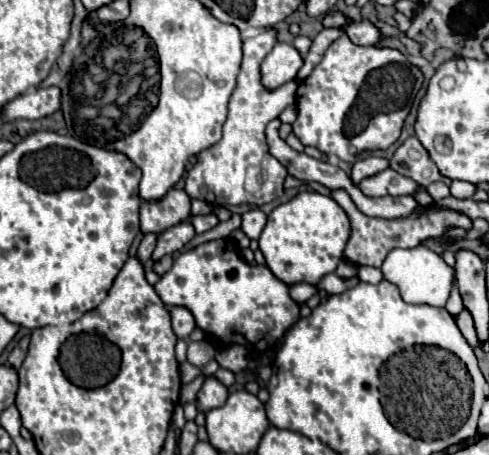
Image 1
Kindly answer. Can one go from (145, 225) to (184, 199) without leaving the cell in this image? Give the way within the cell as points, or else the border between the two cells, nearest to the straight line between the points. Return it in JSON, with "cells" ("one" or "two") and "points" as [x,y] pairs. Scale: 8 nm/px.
{"cells":"one","points":[[154,228],[169,219]]}

